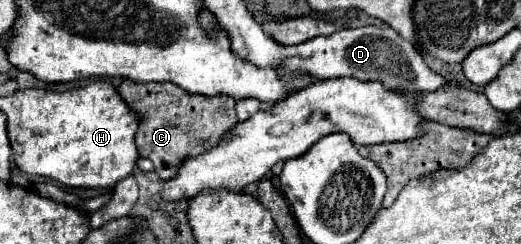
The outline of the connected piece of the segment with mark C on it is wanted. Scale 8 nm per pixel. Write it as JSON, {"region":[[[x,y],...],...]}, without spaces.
{"region":[[[123,79],[117,91],[127,107],[139,115],[139,129],[135,133],[139,155],[155,163],[155,171],[163,181],[177,175],[177,167],[185,159],[217,147],[217,141],[237,125],[235,103],[227,95],[205,97],[181,91],[173,83],[133,83],[131,79]]]}

